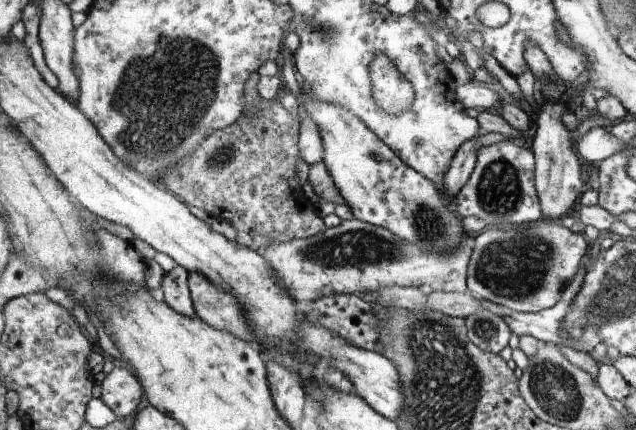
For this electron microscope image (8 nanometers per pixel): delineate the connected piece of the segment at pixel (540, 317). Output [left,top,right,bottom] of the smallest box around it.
[493,267,586,350]

